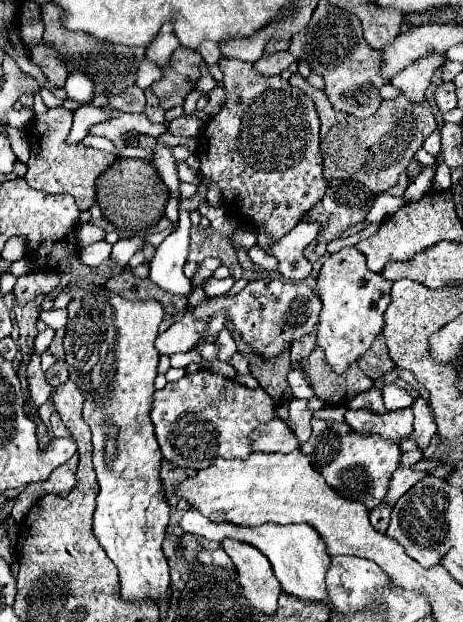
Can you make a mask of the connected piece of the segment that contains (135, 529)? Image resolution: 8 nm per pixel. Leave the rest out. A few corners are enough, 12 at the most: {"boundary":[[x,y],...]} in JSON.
{"boundary":[[68,303],[120,593],[166,599],[170,503],[150,419],[164,307]]}

